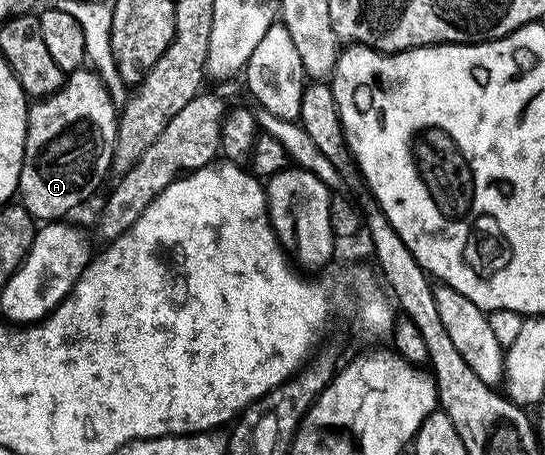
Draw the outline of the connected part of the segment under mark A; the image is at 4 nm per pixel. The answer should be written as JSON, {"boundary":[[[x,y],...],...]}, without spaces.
{"boundary":[[[89,67],[68,74],[65,82],[49,97],[42,97],[30,104],[23,167],[19,175],[19,201],[34,222],[48,223],[64,218],[64,213],[79,208],[100,187],[101,180],[110,176],[113,148],[117,146],[118,116],[118,106],[114,105],[101,76]]]}

